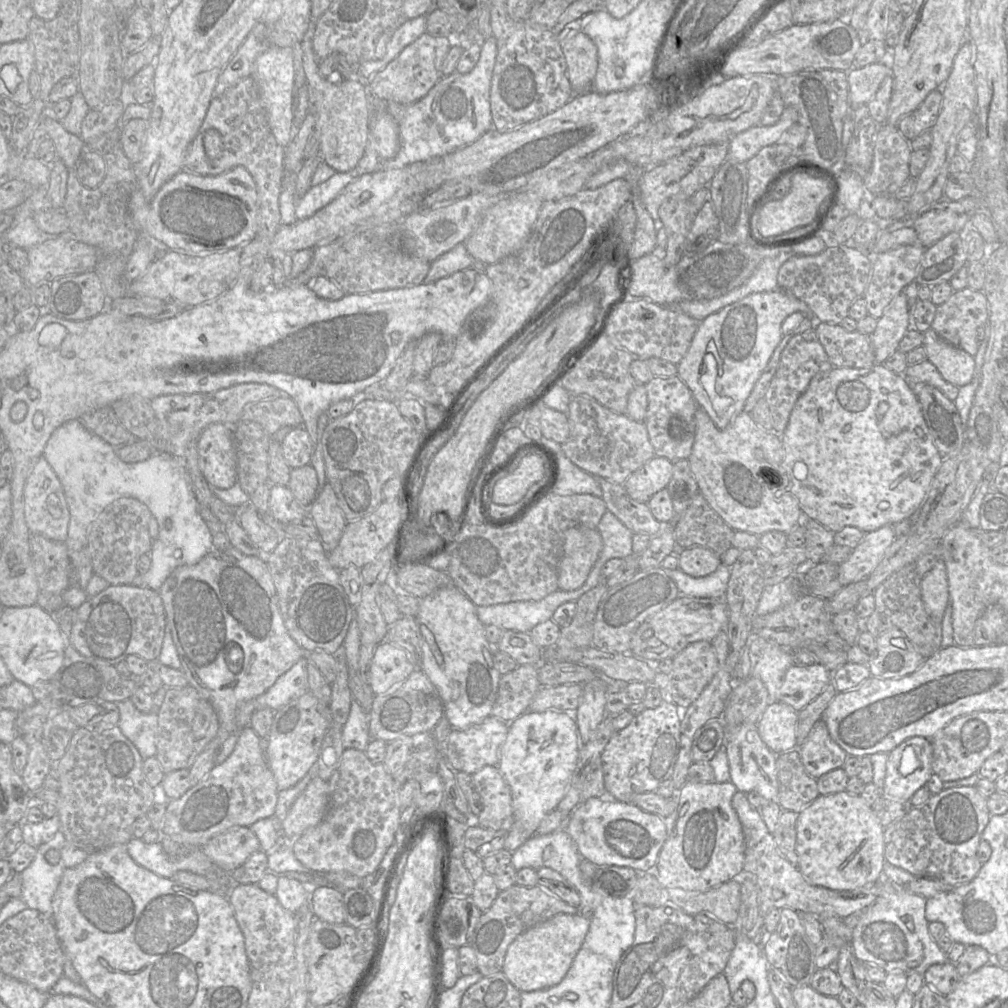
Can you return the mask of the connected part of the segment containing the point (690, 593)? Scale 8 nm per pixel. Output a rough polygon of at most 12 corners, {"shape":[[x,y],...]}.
{"shape":[[730,547],[717,570],[692,577],[664,569],[680,595],[724,599],[730,568],[741,551]]}

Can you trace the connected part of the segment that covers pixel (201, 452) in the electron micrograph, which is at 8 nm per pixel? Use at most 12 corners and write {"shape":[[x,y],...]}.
{"shape":[[214,423],[197,440],[212,488],[237,482],[232,427]]}

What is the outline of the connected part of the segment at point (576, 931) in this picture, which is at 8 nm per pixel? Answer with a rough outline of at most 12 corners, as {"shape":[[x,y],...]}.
{"shape":[[560,913],[518,935],[502,971],[520,991],[559,984],[591,920]]}

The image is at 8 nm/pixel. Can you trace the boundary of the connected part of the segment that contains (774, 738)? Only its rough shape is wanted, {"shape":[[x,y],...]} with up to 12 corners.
{"shape":[[777,701],[756,724],[775,754],[797,748],[798,714]]}

